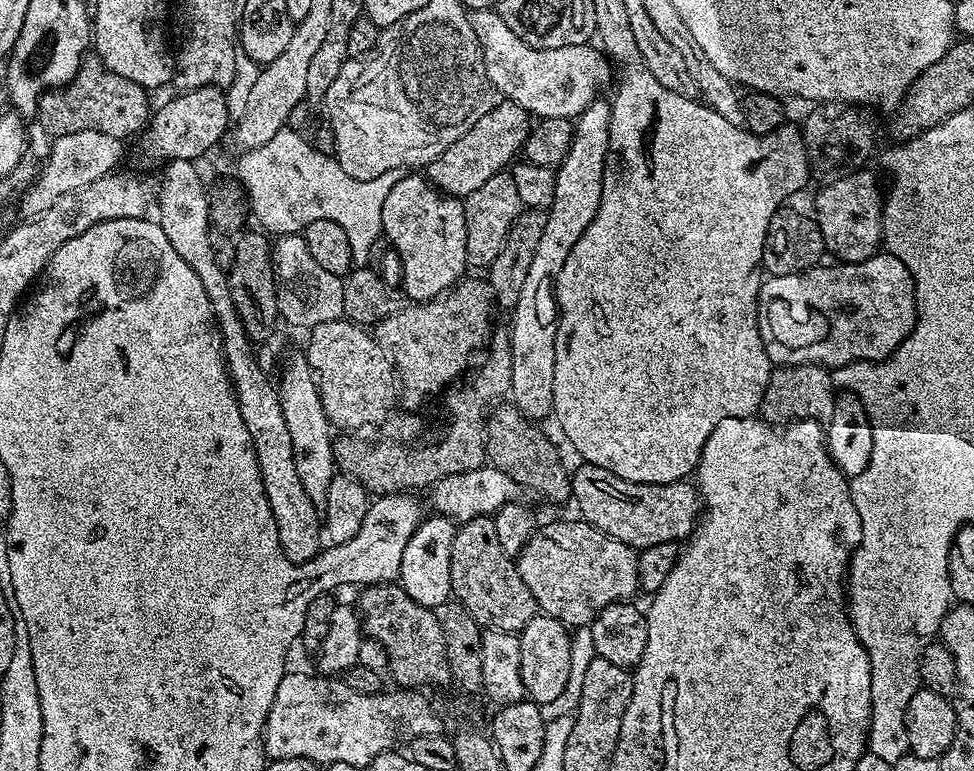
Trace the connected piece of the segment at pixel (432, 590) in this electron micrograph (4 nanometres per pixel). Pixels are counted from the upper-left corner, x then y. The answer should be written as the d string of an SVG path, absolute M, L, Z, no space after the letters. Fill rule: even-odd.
M432 514L420 521L410 542L406 542L398 583L406 590L406 594L410 594L410 598L414 598L414 602L433 610L443 609L449 603L452 596L450 586L452 543L456 537L456 530L457 525L447 516Z

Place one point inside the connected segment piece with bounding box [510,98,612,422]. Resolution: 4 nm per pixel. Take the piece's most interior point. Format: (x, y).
(578, 190)

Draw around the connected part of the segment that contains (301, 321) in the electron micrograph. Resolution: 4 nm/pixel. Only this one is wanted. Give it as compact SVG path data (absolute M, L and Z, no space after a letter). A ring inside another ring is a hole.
M284 234L272 245L272 265L276 271L276 297L279 319L296 328L310 330L322 322L334 322L344 316L342 306L343 279L314 262L303 235Z

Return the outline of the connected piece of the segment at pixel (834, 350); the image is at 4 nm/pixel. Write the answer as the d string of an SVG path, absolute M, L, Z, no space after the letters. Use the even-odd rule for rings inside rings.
M881 250L857 264L843 262L837 268L817 266L810 272L789 276L768 276L760 286L756 317L762 334L762 346L773 365L823 364L829 370L857 362L884 362L902 346L904 339L916 329L916 283L910 270L896 256Z

